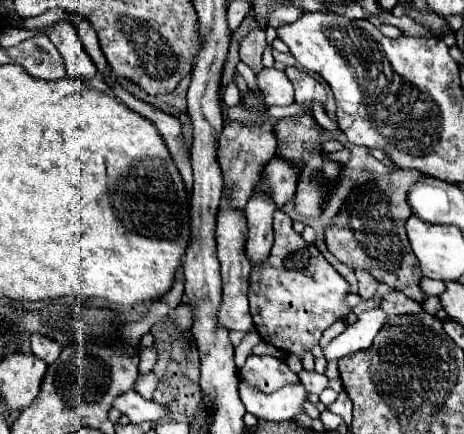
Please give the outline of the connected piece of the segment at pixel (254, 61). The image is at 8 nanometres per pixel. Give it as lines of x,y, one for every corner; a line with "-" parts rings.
262,29
250,31
242,43
240,43
240,59
258,75
264,65
262,65
262,51
266,47
266,33

